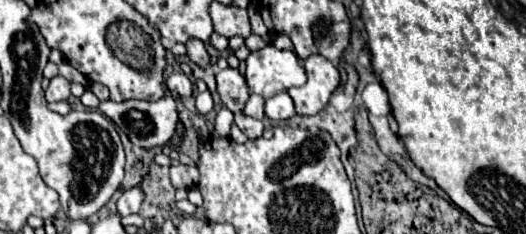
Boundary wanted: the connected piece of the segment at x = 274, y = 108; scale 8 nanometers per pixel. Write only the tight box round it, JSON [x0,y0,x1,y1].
[265,93,295,121]

